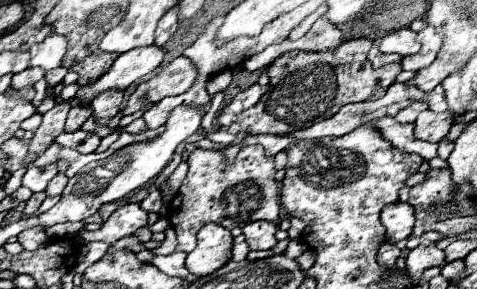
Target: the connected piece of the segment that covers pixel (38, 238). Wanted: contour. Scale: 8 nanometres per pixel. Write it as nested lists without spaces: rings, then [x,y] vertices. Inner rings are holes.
[[[36,226],[24,230],[17,236],[17,240],[25,250],[35,251],[39,247],[47,244],[49,239],[45,233],[45,228]]]

